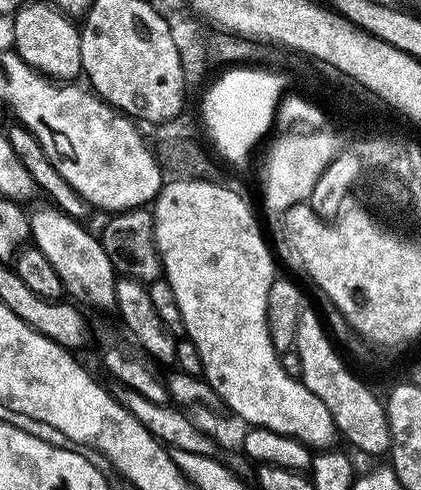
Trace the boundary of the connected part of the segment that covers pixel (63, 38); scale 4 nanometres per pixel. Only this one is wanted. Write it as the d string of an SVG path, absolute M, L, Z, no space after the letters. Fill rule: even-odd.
M51 3L28 4L15 13L16 47L15 55L20 56L32 69L40 75L56 82L76 82L84 76L82 62L81 29L76 28L71 19L63 12L53 8Z

